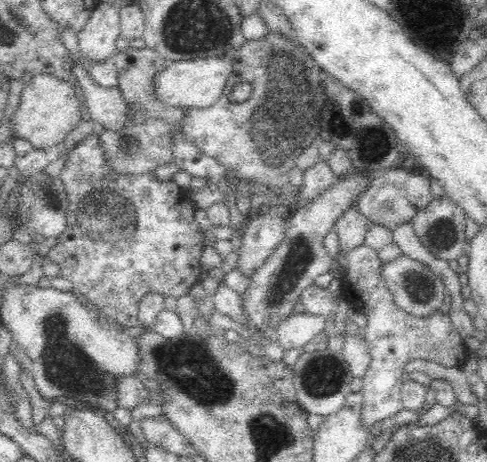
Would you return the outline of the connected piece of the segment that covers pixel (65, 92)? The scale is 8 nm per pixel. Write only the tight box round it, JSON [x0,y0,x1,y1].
[10,74,82,154]

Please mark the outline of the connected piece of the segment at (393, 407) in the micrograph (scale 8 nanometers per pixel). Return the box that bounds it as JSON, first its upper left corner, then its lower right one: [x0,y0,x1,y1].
[342,246,468,430]

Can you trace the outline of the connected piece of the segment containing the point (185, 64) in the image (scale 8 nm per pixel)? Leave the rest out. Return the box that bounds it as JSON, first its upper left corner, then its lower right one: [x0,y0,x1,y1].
[158,50,238,108]

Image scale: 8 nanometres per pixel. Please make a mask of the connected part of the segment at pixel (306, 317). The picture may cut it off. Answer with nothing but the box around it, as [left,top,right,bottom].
[276,314,328,350]

